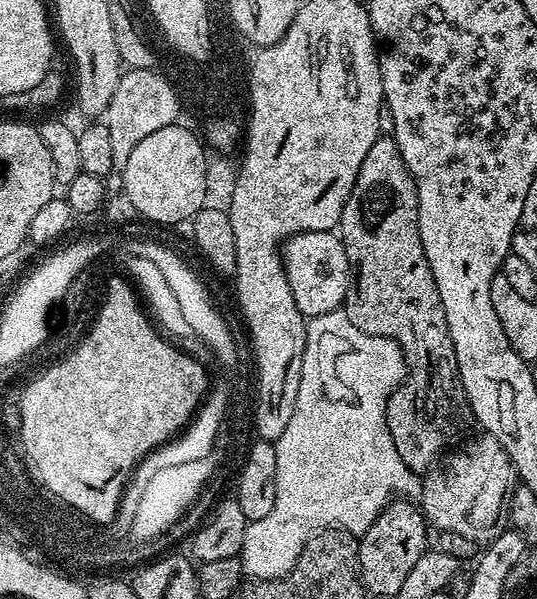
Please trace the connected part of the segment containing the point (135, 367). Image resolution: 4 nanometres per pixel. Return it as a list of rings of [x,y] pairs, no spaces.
[[[114,279],[107,287],[104,287],[106,310],[102,313],[102,318],[98,320],[98,327],[95,327],[94,334],[90,335],[89,342],[86,342],[81,351],[74,355],[70,362],[63,364],[63,367],[56,367],[54,371],[50,371],[45,379],[40,379],[34,387],[29,387],[29,395],[25,398],[25,418],[24,418],[24,439],[21,448],[28,449],[30,455],[33,456],[29,466],[33,470],[45,476],[46,483],[54,491],[58,491],[59,499],[63,499],[70,506],[74,506],[78,510],[79,516],[90,512],[94,518],[107,519],[119,514],[119,509],[115,506],[115,500],[118,497],[119,487],[125,487],[131,478],[132,472],[137,468],[139,460],[145,458],[151,451],[158,450],[165,443],[169,443],[175,436],[179,434],[190,423],[192,416],[199,410],[200,404],[203,402],[204,396],[208,391],[208,378],[205,368],[194,359],[193,354],[177,351],[169,338],[158,336],[159,328],[146,320],[146,315],[142,312],[142,307],[138,304],[138,299],[134,296],[135,288],[129,283],[126,284],[122,279]]]

